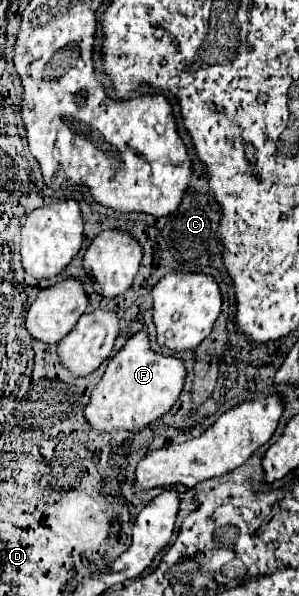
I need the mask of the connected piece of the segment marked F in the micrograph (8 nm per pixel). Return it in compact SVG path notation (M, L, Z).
M136 332L128 338L126 346L110 358L106 372L98 386L90 394L90 402L84 408L84 418L94 432L112 432L128 430L140 432L152 422L160 420L178 400L186 378L184 360L180 358L162 358L150 350L148 334Z

